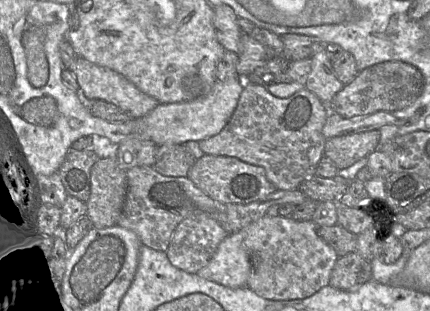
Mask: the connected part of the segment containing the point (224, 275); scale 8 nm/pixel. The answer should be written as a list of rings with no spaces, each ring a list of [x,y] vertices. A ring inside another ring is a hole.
[[[243,231],[229,233],[219,244],[210,262],[197,275],[230,288],[245,287],[251,262],[243,243]]]

